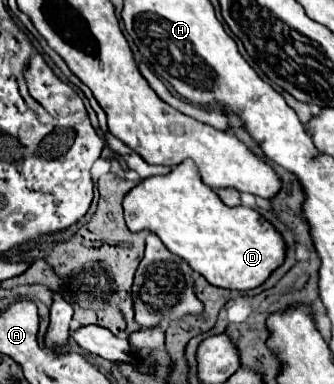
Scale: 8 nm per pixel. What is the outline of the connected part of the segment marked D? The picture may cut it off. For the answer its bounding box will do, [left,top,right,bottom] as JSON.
[123,162,285,290]

